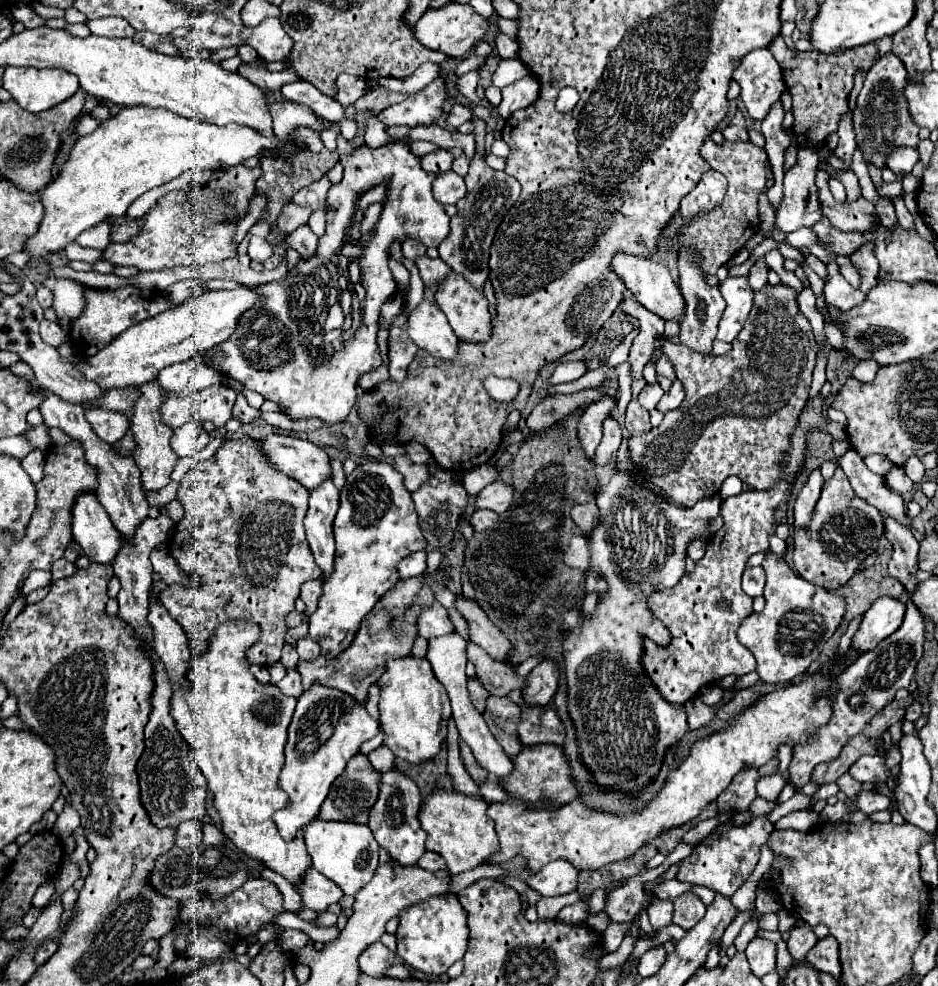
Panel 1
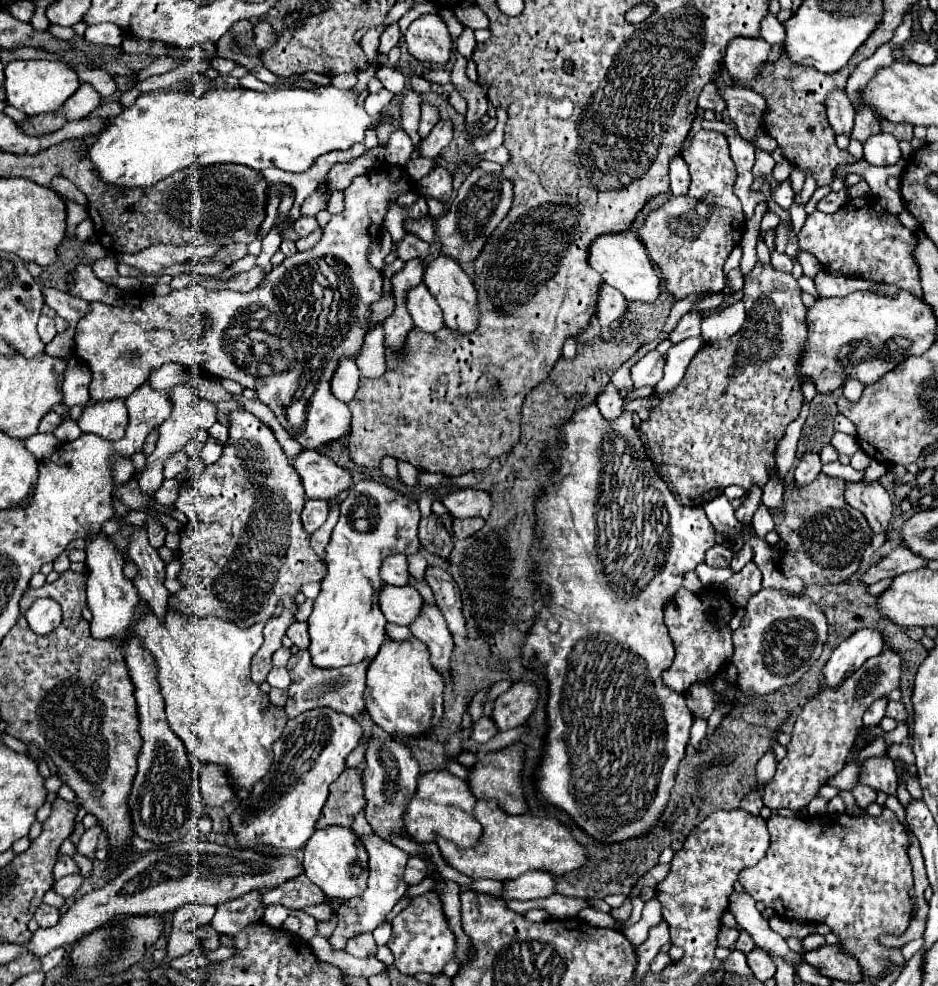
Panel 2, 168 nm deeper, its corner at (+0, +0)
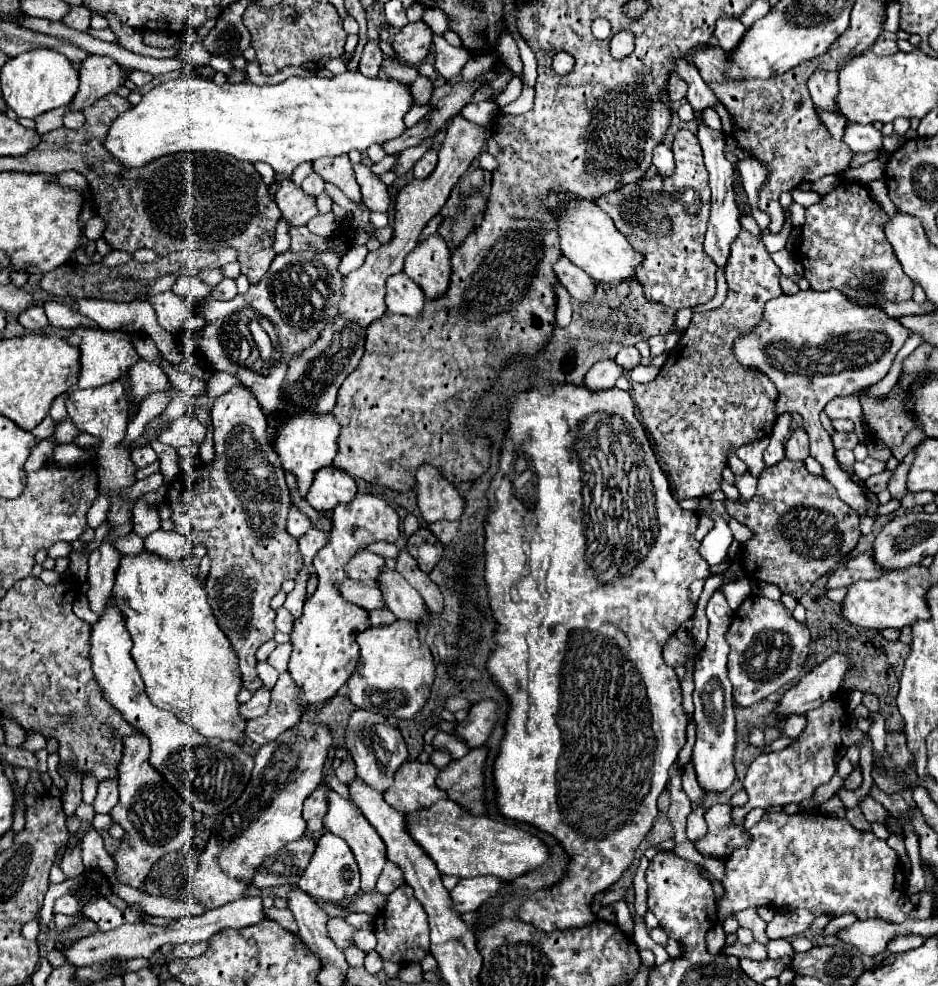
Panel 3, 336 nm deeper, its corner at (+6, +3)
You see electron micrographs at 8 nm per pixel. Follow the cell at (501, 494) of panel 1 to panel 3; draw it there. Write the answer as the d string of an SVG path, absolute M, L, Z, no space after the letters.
M422 465L416 471L416 499L422 519L434 523L438 519L458 521L464 509L464 499L458 495L454 485L450 485L432 465Z

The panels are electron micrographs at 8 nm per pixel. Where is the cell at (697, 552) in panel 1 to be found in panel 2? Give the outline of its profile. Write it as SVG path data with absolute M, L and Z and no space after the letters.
M702 562L700 566L696 566L694 570L700 578L700 582L706 586L706 588L712 588L712 586L720 586L724 580L734 576L734 570L730 567L726 568L713 568L708 566L706 562Z

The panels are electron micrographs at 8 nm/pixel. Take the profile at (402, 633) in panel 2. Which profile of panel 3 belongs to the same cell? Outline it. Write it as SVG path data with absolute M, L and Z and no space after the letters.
M374 609L374 611L370 611L370 623L374 625L374 627L378 627L378 625L386 625L386 623L394 623L396 621L396 617L394 617L394 613L390 611L390 609Z

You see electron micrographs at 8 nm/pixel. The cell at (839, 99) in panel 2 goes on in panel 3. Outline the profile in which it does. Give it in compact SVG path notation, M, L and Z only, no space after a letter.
M818 69L808 79L808 91L816 107L836 111L836 91L838 91L838 71Z

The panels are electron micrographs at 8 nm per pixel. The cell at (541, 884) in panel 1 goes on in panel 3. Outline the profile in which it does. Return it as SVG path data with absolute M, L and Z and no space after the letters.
M480 877L460 879L458 885L450 891L452 909L454 909L456 913L476 911L476 909L478 909L482 903L486 903L502 885L504 885L504 881L500 881L500 879L480 879Z

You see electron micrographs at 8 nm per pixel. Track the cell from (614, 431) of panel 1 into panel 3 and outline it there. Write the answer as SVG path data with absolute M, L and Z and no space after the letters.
M602 359L602 361L598 361L588 371L588 375L584 377L584 385L590 387L592 391L596 391L596 389L608 389L608 387L614 387L616 379L622 373L624 373L624 369L620 365L616 365L612 359Z

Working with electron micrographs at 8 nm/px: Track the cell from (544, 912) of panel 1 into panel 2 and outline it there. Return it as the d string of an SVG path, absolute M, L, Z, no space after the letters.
M476 880L472 886L470 886L472 890L478 890L478 892L496 892L496 894L500 894L502 890L504 890L504 886L502 886L502 882L496 882L496 880Z

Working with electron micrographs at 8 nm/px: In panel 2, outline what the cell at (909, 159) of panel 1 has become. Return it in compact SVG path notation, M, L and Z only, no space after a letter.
M880 132L866 140L864 158L874 166L890 166L902 158L902 150L892 134Z

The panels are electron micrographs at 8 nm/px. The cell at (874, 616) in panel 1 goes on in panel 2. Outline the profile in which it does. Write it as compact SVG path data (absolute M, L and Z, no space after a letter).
M860 628L846 638L830 656L824 666L824 686L838 686L842 678L858 670L868 658L884 650L884 636L878 628Z

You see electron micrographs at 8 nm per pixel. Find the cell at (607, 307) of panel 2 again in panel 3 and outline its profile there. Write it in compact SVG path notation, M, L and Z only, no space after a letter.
M560 257L554 263L554 273L556 273L558 281L568 289L568 293L574 299L584 301L584 299L588 299L588 295L594 295L594 279L590 279L584 271L580 271L568 259Z

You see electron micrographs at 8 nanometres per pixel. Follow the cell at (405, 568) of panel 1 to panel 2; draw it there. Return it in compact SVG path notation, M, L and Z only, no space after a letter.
M394 554L382 562L382 580L390 586L408 586L408 560L404 554Z

